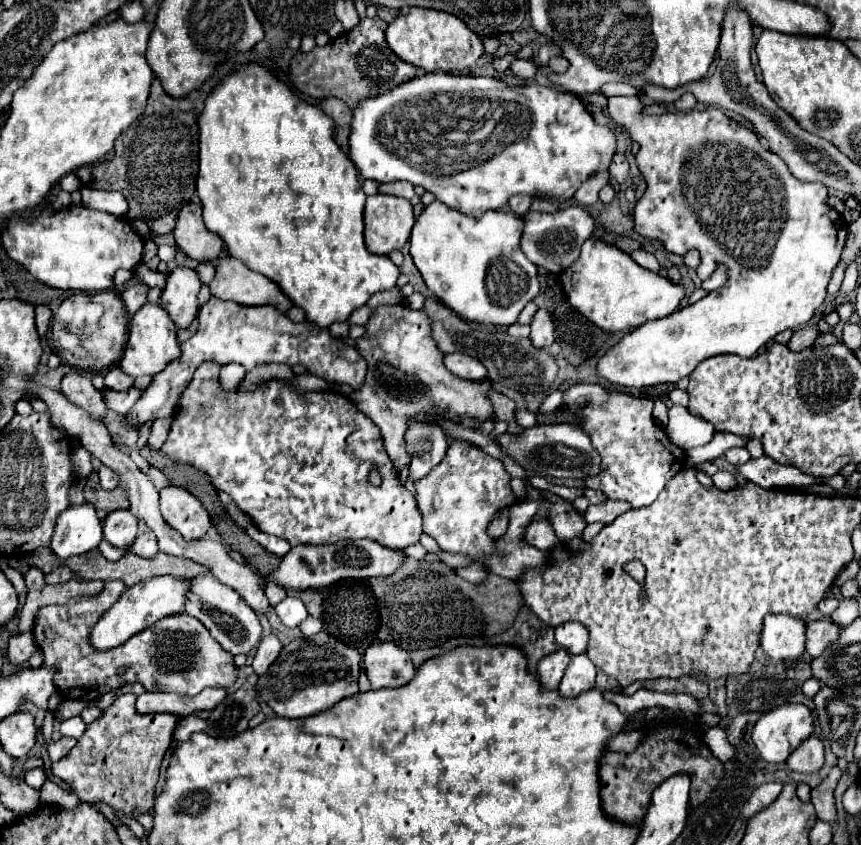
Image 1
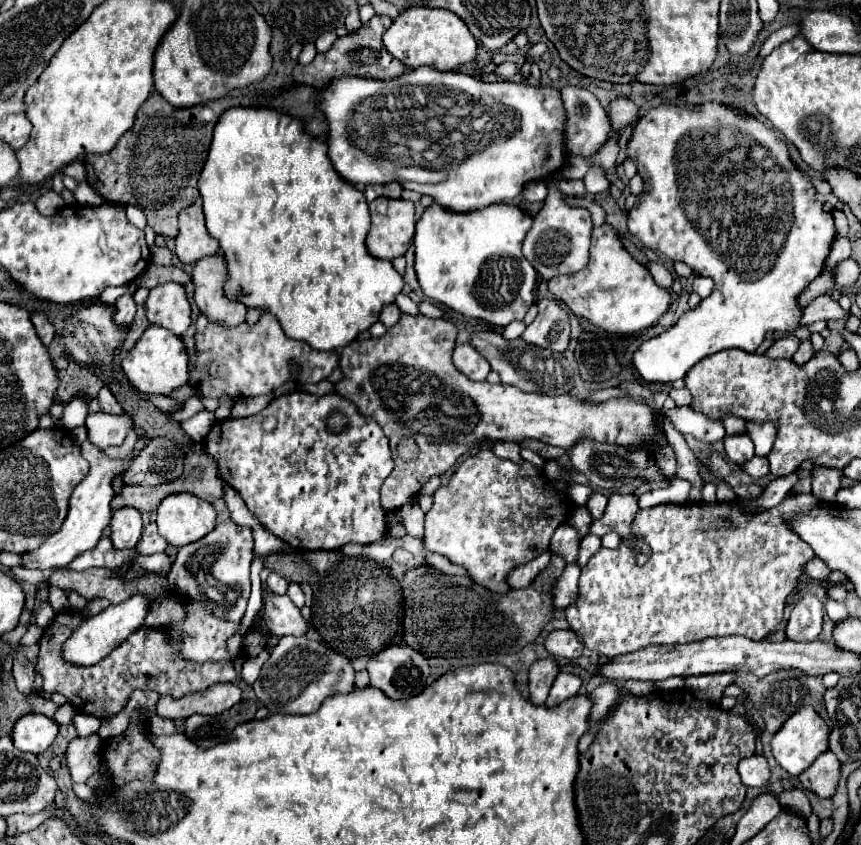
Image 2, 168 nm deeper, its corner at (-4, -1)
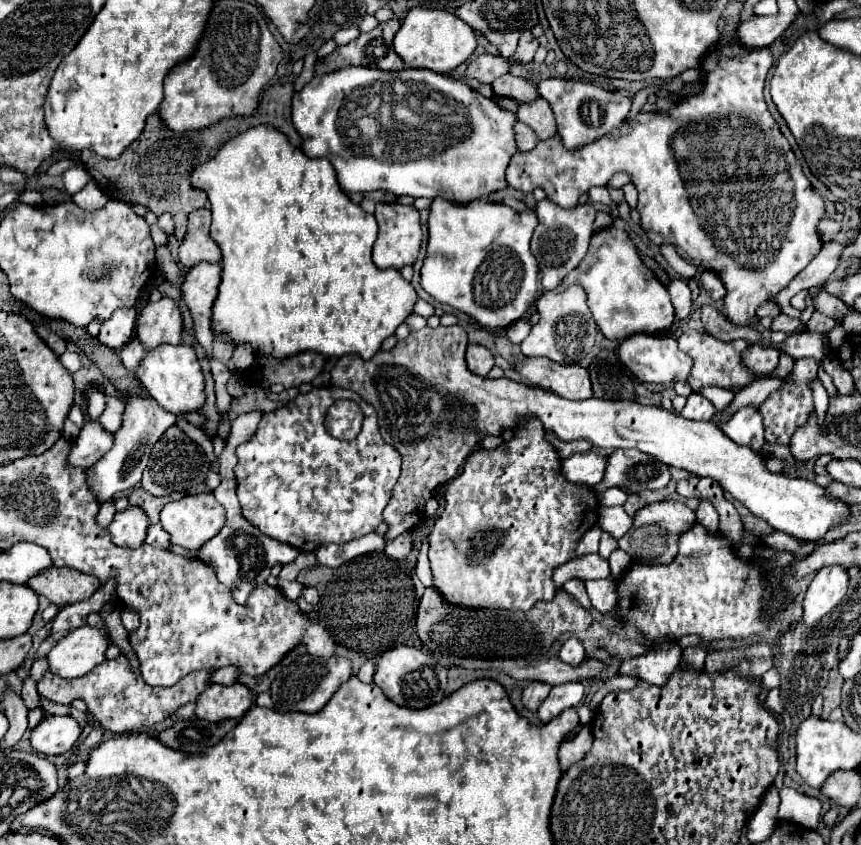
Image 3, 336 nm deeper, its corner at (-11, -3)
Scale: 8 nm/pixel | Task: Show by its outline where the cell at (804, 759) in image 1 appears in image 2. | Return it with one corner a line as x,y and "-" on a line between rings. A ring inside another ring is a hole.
832,751
822,753
802,775
800,783
818,797
832,799
840,781
840,761

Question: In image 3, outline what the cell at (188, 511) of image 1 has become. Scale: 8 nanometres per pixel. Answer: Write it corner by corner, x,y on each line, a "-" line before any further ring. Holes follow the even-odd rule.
201,493
201,495
189,495
179,501
171,501
161,511
161,525
171,535
171,543
181,545
185,549
199,549
203,543
207,543
211,537
217,535
217,531
225,523
225,511
215,501
213,493

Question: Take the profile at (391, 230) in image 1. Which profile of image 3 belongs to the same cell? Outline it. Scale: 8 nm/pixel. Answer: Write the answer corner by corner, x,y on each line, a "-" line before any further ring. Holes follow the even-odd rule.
377,203
375,219
379,223
379,235
373,245
373,263
379,269
387,269
387,267
401,269
403,265
413,265
419,255
421,237
423,237
421,223
419,223
419,211
413,205
405,207
399,203

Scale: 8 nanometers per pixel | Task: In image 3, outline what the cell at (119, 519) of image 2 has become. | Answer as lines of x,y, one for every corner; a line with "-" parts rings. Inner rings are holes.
127,507
121,513
115,513
113,523
109,525
111,541
119,547
137,549
145,541
149,521
147,515
143,515
141,507

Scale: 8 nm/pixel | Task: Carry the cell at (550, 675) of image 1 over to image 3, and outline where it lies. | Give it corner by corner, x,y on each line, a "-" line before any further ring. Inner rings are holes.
531,681
525,687
525,691
523,691
523,703
525,703
525,707
531,709
531,711
537,711
537,707
547,699
549,691
551,691
551,685
541,683
541,681

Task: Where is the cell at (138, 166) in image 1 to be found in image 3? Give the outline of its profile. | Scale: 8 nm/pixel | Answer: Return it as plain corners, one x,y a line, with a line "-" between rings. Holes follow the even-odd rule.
293,83
273,85
265,91
265,95
253,115
227,117
227,119
221,119
209,127
185,131
185,133
171,131
163,123
161,115
153,113
147,119
147,125
145,125
143,133
139,135
139,139
135,139
135,143
131,143
131,147
127,147
127,151
123,151
123,155
119,155
119,159
103,159
97,153
83,151
81,161
109,199
119,199
119,201
131,203
131,205
145,205
155,215
171,213
175,219
175,237
177,237
177,241
181,241
185,237
187,215
199,207
209,207
207,195
201,189
191,185
191,173
193,173
195,165
207,163
219,151
219,147
223,143
227,143
233,135
243,133
253,125
271,123
273,127
283,131
295,147
303,145
303,137
299,135
299,131
293,127
293,121
291,121
293,93
295,93

